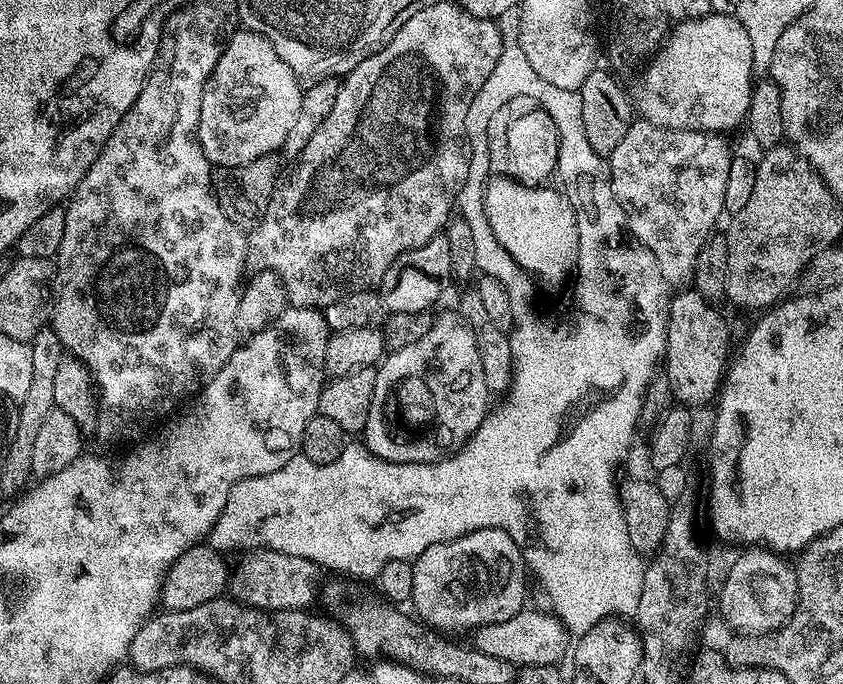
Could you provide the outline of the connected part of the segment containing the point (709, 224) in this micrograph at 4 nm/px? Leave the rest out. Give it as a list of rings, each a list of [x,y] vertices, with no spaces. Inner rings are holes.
[[[636,118],[622,142],[618,142],[618,147],[607,157],[608,169],[612,172],[612,189],[624,211],[628,231],[654,254],[658,270],[662,270],[662,278],[666,278],[669,285],[692,284],[698,254],[717,231],[720,216],[725,215],[726,178],[730,175],[734,149],[724,140],[718,132],[659,128],[646,119]]]

